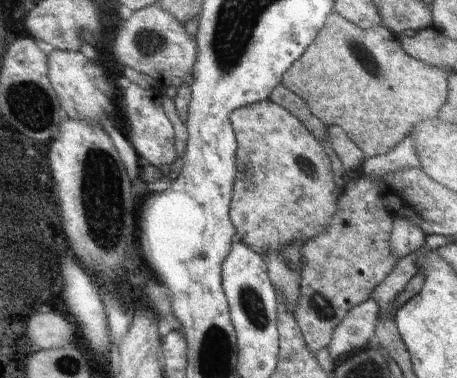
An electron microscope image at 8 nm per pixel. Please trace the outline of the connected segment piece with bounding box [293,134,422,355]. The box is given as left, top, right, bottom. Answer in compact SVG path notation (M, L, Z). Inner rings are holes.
M406 135L392 150L385 155L365 157L361 164L361 176L348 178L341 197L337 203L337 213L327 226L327 229L317 237L308 241L301 248L301 273L299 280L299 295L295 302L295 316L301 328L307 347L316 355L319 350L331 343L335 328L343 321L345 314L355 306L366 302L372 291L379 285L388 273L401 259L390 248L389 238L393 230L393 218L385 209L385 204L377 190L377 185L390 173L402 169L422 169L415 149L414 137Z

